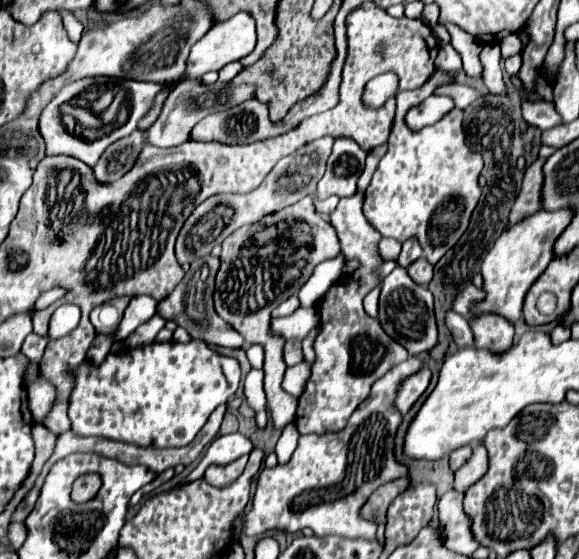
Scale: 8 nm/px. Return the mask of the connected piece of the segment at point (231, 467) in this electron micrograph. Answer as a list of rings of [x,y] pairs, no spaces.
[[[238,458],[236,462],[228,464],[228,466],[216,466],[212,465],[207,468],[203,479],[216,486],[216,488],[222,488],[222,486],[228,486],[236,480],[236,476],[240,476],[244,471],[244,468],[248,462],[248,458]]]

